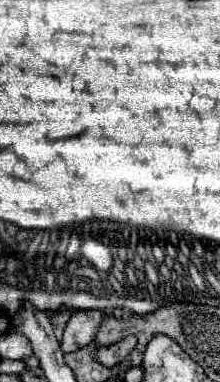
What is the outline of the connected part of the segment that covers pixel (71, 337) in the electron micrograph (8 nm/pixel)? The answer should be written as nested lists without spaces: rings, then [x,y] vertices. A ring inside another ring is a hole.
[[[72,313],[62,339],[62,351],[70,353],[80,347],[86,347],[94,341],[104,313]]]

